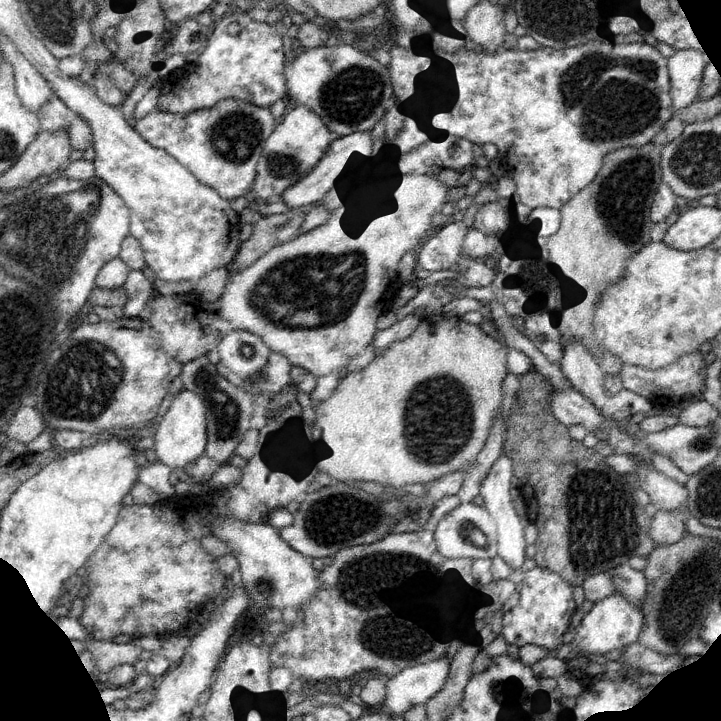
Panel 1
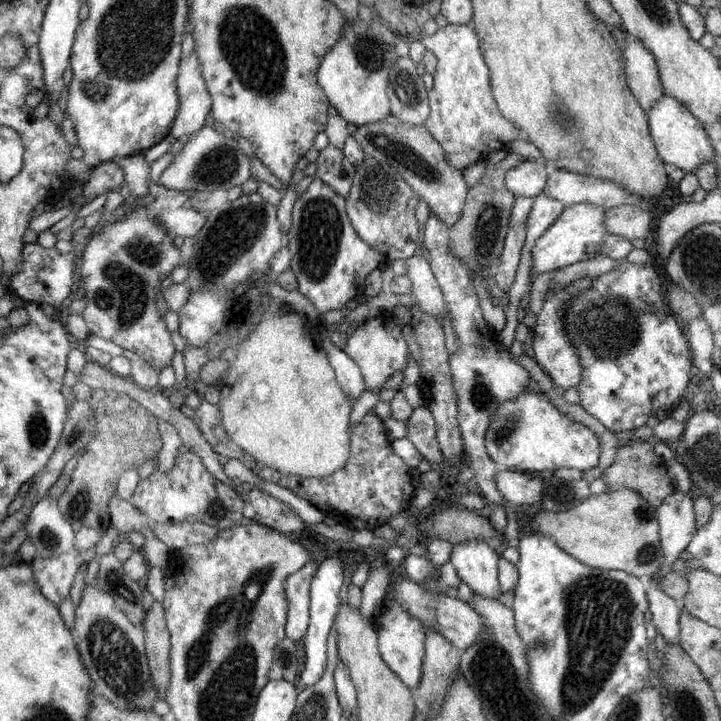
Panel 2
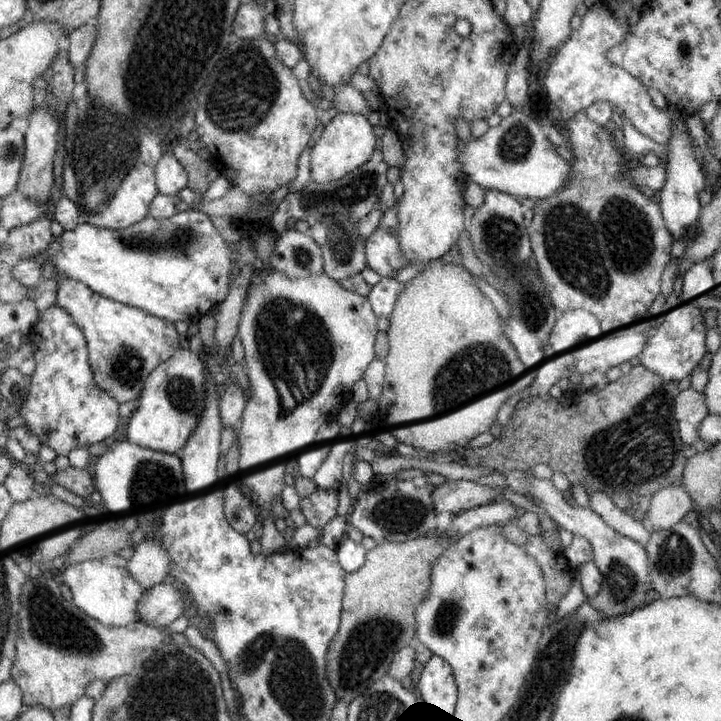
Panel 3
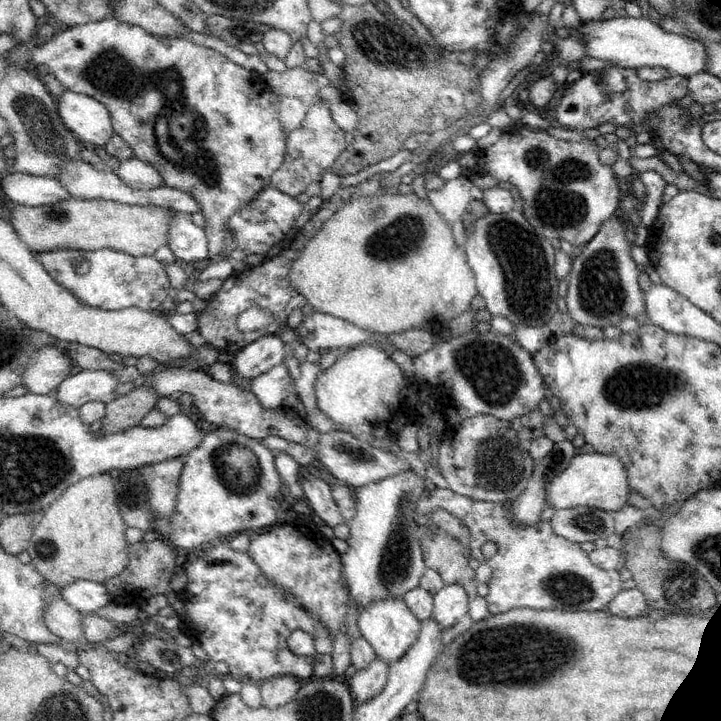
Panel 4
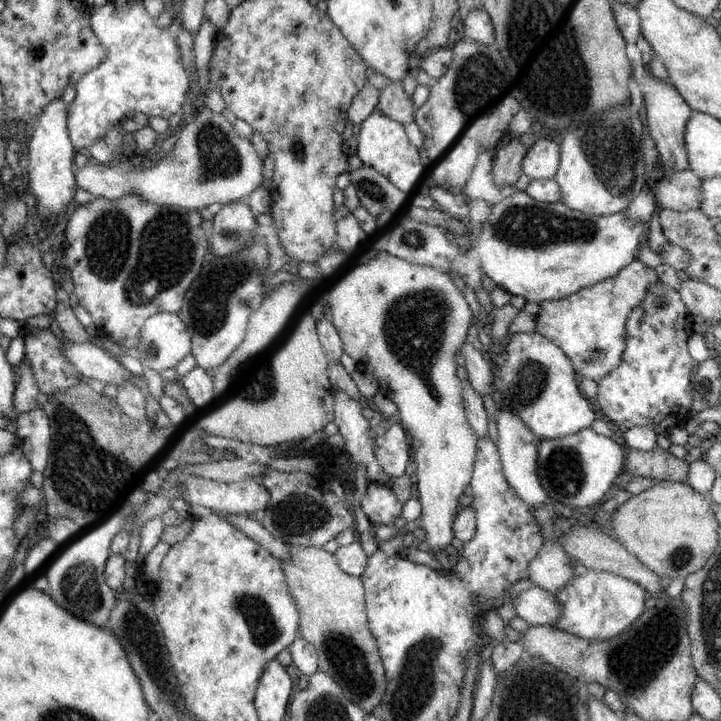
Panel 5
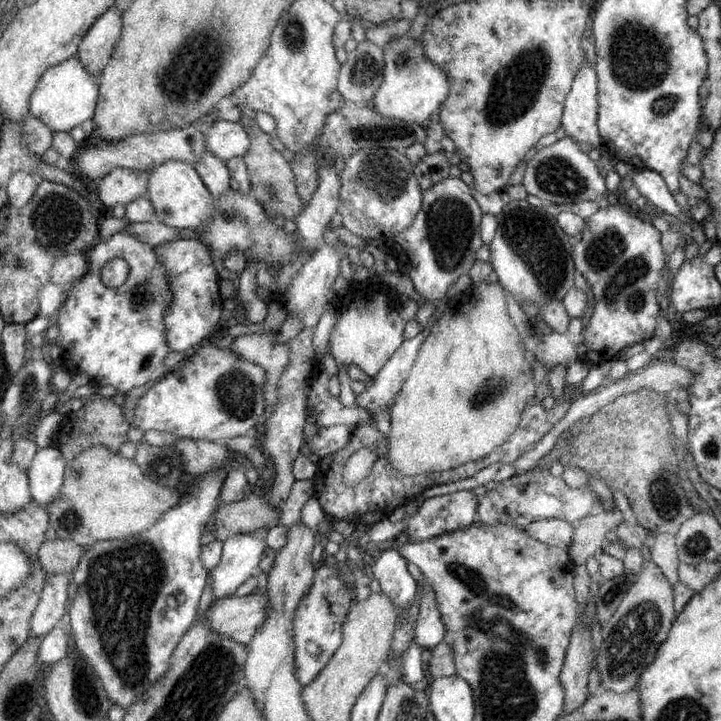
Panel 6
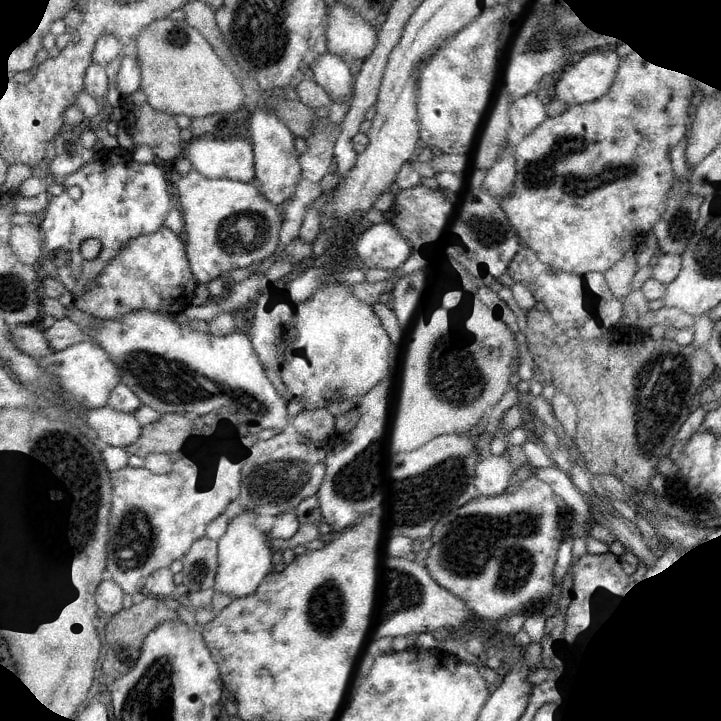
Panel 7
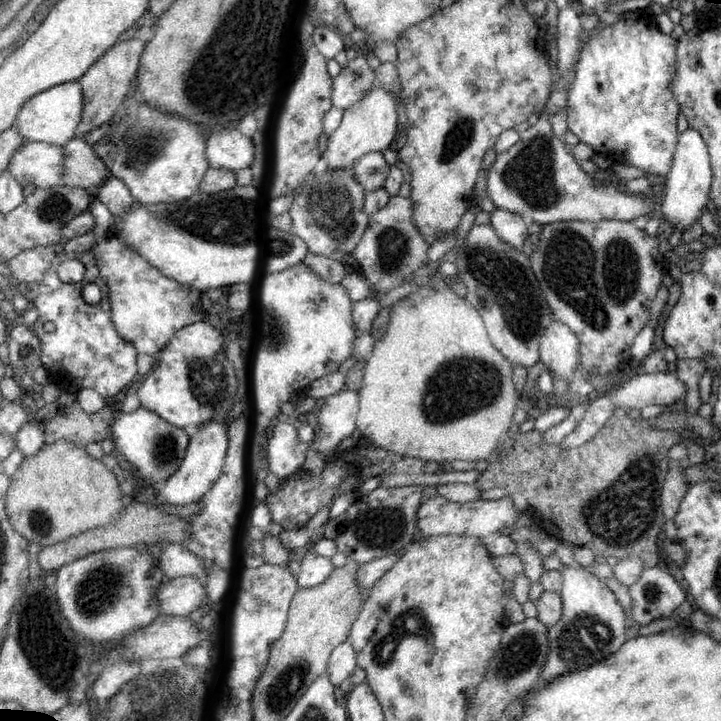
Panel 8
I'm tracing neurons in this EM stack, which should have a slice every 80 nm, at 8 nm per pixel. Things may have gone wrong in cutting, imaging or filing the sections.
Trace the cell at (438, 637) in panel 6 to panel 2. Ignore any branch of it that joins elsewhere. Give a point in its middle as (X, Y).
(297, 586)

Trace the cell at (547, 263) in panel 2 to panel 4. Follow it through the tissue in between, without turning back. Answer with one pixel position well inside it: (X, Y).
(392, 629)

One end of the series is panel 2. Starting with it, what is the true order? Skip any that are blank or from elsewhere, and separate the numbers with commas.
2, 6, 4, 7, 8, 5, 3, 1

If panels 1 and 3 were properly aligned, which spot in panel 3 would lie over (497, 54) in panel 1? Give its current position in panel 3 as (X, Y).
(181, 603)

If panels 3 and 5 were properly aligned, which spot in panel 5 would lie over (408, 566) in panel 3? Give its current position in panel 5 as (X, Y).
(300, 567)

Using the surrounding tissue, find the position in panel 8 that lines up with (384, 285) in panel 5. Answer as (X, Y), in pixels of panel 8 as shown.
(306, 293)

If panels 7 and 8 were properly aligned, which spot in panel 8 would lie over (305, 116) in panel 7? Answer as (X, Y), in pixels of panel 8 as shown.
(195, 537)

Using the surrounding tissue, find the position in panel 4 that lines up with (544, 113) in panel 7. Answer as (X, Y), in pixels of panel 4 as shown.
(129, 161)

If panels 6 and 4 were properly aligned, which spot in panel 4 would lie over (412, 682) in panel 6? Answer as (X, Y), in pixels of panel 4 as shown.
(89, 163)

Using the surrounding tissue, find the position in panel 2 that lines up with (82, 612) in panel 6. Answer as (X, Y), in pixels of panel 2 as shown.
(636, 632)

